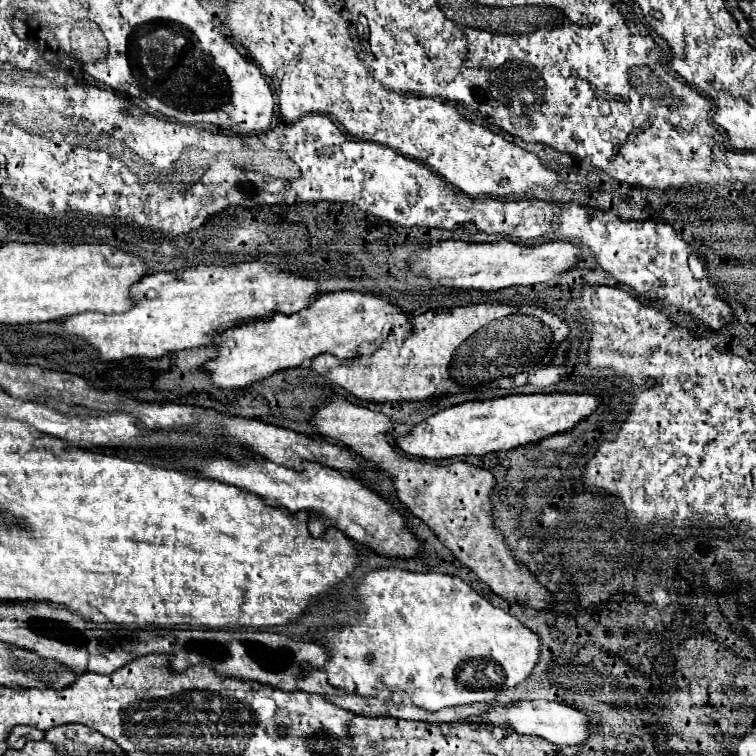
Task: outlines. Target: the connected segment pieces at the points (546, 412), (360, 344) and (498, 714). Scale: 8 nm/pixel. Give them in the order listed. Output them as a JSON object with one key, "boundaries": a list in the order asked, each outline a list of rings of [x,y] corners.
{"boundaries":[[[[514,394],[482,402],[464,402],[428,416],[408,434],[398,436],[396,444],[402,452],[420,458],[452,458],[452,456],[482,456],[498,450],[512,450],[542,438],[570,430],[576,422],[590,416],[598,398],[590,394]]],[[[330,292],[330,294],[320,294],[314,302],[310,302],[308,308],[296,312],[296,314],[274,314],[270,320],[260,320],[260,322],[248,322],[248,324],[240,324],[236,328],[228,328],[228,332],[222,332],[218,342],[218,350],[216,356],[210,358],[206,362],[206,372],[212,380],[212,384],[216,388],[222,390],[236,390],[236,388],[244,388],[250,386],[258,380],[264,380],[280,370],[286,368],[294,368],[300,366],[304,360],[312,360],[318,354],[334,354],[336,358],[354,358],[358,356],[366,346],[374,346],[374,350],[382,348],[382,346],[390,346],[390,344],[402,344],[402,340],[408,336],[410,332],[410,322],[408,316],[388,304],[382,298],[370,296],[370,294],[362,294],[362,292]]],[[[520,700],[520,702],[496,702],[492,704],[486,712],[476,714],[472,718],[466,718],[464,722],[482,722],[482,724],[494,724],[494,726],[506,726],[512,728],[520,734],[532,734],[532,736],[540,736],[552,744],[558,746],[574,746],[574,744],[582,744],[586,740],[586,736],[590,734],[588,730],[588,718],[566,706],[560,702],[548,702],[548,700]]]]}

